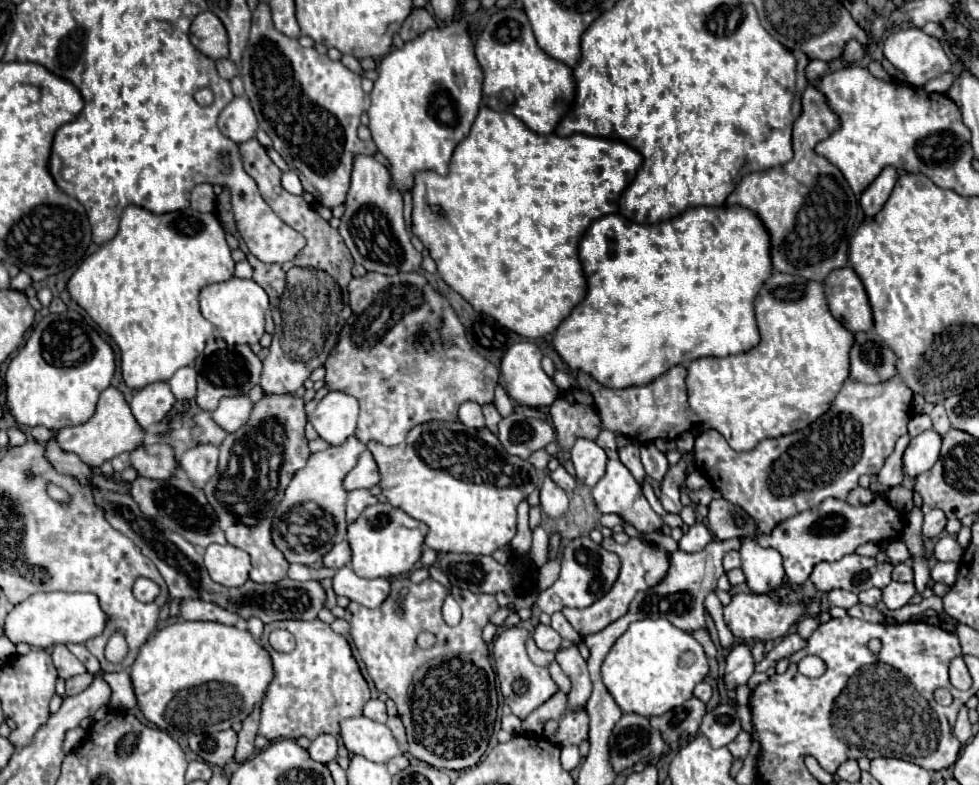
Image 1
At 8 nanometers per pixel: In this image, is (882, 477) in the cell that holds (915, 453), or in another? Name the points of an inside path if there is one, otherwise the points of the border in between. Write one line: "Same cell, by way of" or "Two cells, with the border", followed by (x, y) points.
Two cells, with the border (904, 476), (902, 468), (902, 456), (905, 452), (905, 449), (909, 446), (910, 440), (912, 438)

